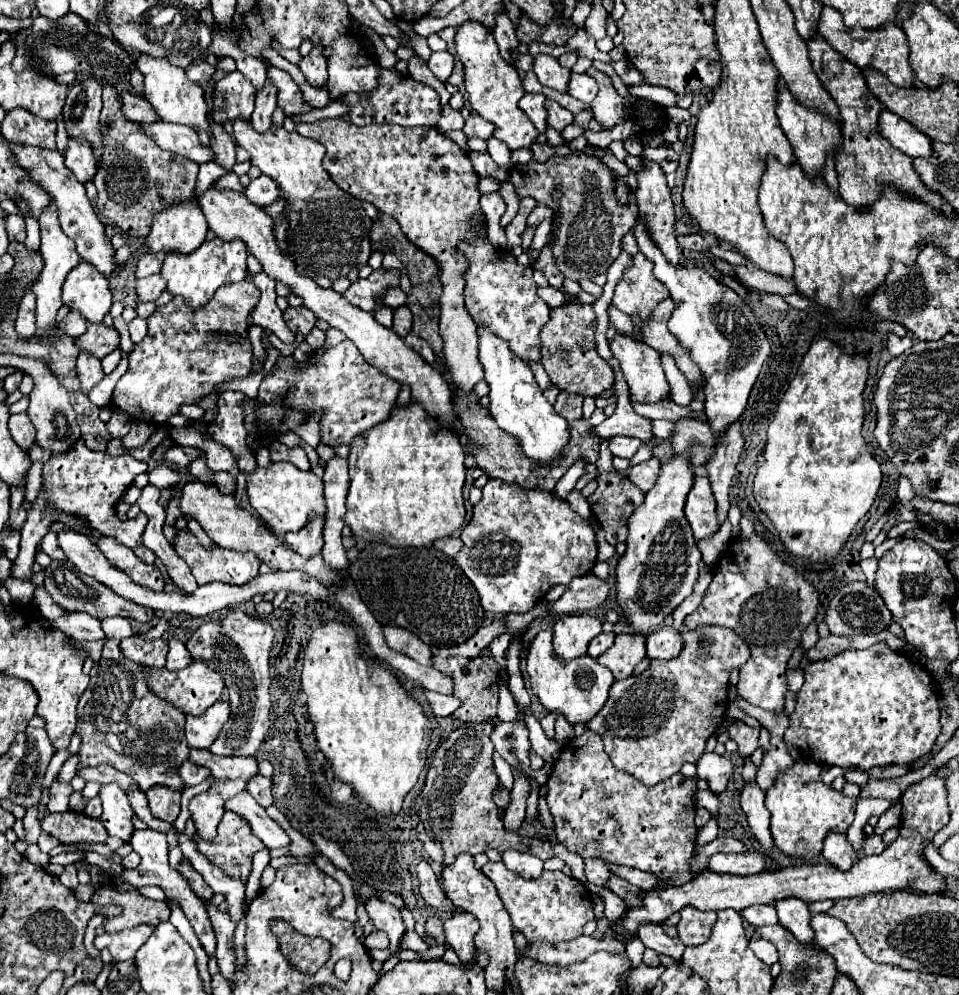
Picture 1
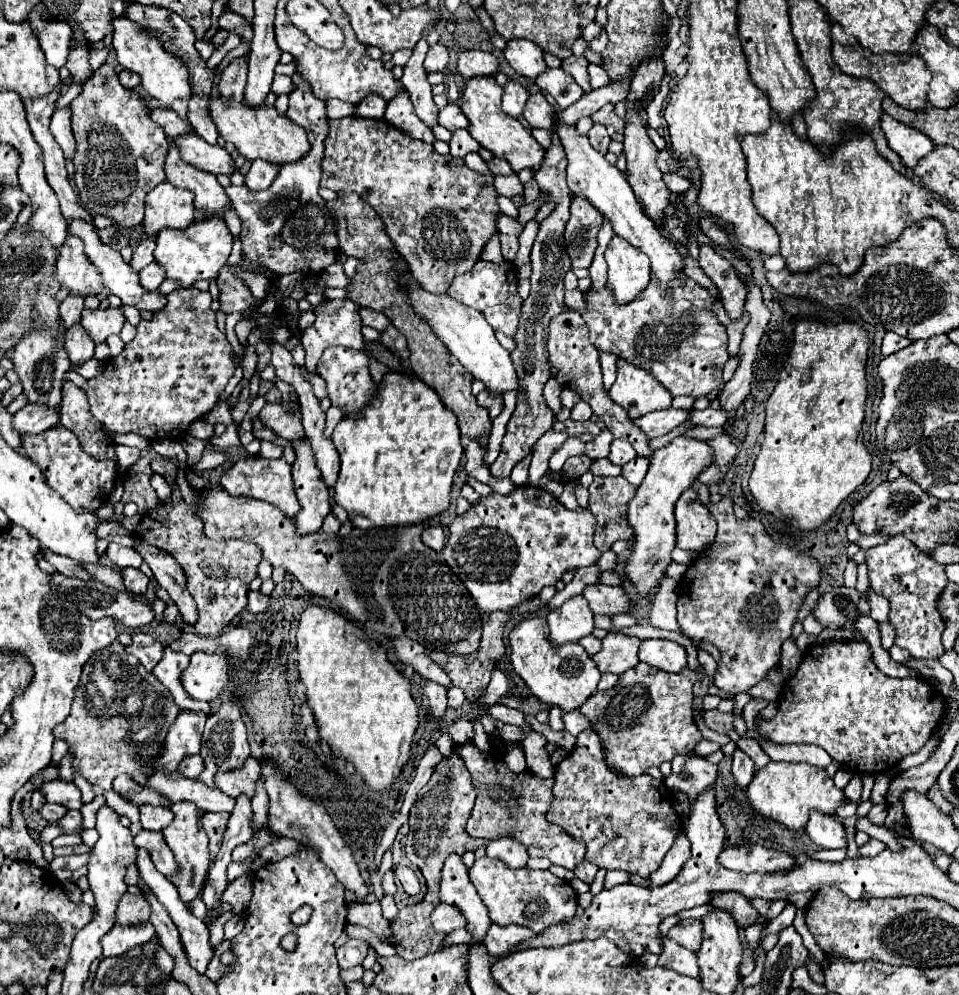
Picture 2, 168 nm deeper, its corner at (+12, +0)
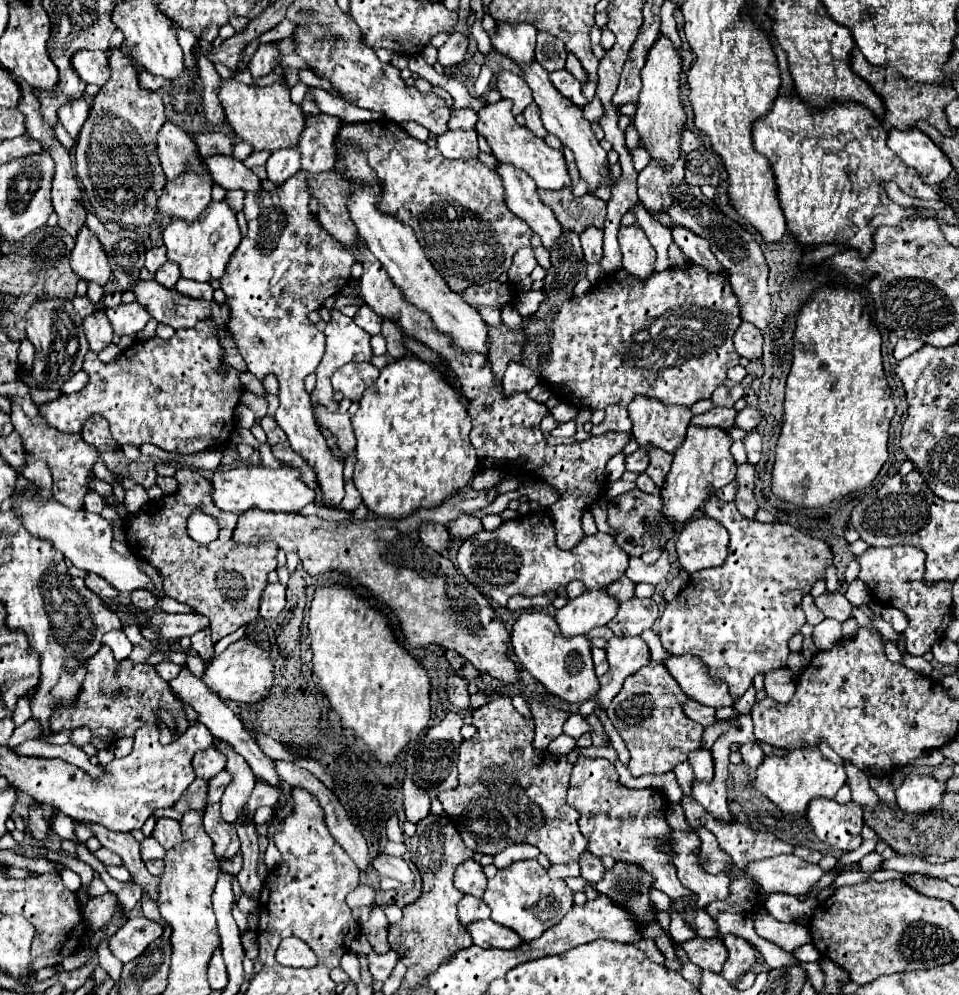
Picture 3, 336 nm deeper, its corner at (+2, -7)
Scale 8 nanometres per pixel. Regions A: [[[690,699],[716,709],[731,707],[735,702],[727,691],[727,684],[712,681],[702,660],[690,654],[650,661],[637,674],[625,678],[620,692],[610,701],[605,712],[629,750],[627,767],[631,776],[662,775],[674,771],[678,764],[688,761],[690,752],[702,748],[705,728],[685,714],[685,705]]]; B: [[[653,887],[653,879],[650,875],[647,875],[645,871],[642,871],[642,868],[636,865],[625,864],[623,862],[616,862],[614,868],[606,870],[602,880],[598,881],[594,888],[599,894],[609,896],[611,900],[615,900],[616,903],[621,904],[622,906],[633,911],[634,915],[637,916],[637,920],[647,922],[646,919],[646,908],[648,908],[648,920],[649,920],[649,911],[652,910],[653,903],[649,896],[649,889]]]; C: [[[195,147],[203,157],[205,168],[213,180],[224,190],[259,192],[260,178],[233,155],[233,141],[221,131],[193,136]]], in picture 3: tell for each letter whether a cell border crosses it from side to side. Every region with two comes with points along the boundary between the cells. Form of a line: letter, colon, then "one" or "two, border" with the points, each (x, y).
A: two, border (661, 661), (677, 684), (691, 698)
B: one
C: two, border (231, 155), (214, 153), (203, 157)

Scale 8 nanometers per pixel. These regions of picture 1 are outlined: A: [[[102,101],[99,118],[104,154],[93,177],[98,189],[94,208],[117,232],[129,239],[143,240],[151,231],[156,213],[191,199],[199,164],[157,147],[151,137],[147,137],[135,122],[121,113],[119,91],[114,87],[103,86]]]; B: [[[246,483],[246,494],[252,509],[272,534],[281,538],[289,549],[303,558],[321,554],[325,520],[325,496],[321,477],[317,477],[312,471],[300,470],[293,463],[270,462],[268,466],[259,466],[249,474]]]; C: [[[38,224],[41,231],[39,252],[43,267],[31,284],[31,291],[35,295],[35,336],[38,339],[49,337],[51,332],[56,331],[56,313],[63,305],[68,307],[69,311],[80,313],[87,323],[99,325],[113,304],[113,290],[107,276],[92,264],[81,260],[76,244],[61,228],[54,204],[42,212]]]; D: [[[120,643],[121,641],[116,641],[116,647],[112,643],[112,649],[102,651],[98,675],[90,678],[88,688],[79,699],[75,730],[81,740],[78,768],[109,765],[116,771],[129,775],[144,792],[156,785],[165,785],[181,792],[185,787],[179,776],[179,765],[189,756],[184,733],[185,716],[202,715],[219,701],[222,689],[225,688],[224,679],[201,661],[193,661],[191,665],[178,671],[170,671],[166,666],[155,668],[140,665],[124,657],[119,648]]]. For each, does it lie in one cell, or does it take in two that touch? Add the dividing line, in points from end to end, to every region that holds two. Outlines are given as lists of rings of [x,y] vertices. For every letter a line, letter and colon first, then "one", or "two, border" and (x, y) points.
A: one
B: two, border (323, 516), (312, 515), (302, 528), (288, 531), (280, 537)
C: two, border (81, 261), (67, 274), (61, 286), (60, 302), (62, 305)
D: two, border (143, 666), (142, 671), (147, 686), (155, 694), (177, 708), (184, 716)

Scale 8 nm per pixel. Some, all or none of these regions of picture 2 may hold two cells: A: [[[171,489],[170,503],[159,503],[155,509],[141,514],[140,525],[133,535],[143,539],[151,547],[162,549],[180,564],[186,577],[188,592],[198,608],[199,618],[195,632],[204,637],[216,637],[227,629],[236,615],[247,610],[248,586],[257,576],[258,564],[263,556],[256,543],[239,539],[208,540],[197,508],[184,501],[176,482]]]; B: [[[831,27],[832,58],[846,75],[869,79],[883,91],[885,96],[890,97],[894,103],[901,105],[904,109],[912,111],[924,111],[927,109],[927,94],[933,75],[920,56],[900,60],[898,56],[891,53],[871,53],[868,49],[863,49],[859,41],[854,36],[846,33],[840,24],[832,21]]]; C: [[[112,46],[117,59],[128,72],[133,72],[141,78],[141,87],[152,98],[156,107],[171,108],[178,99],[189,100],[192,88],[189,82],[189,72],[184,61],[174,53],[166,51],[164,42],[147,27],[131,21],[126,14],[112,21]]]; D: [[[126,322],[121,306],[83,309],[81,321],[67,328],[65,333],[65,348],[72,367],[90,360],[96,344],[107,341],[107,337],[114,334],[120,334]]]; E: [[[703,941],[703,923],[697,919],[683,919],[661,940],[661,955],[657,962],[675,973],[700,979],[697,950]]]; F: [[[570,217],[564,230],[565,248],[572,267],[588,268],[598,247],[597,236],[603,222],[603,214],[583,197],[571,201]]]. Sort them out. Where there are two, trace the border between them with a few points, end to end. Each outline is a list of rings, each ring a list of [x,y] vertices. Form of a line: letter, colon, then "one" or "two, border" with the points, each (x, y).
A: one
B: one
C: one
D: two, border (80, 322), (87, 333), (97, 343)
E: two, border (667, 936), (681, 945), (695, 954)
F: one

